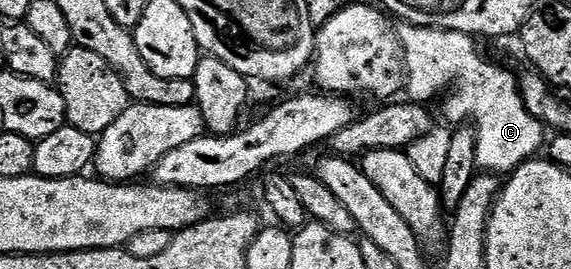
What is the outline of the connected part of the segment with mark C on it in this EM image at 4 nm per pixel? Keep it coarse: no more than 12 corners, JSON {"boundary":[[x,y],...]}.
{"boundary":[[408,24],[408,97],[476,130],[478,171],[536,159],[547,127],[474,35]]}

